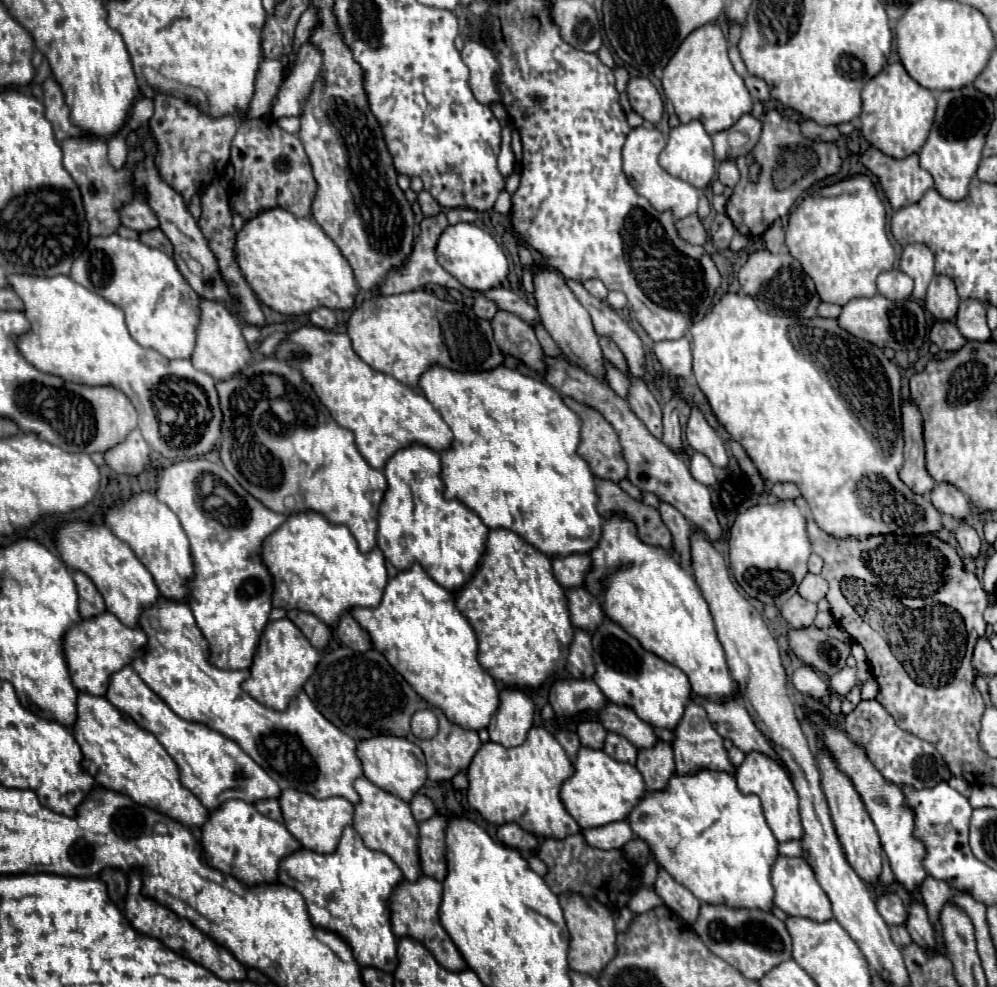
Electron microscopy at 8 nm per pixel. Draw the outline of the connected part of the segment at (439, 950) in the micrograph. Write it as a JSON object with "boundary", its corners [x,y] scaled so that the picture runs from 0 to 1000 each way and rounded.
{"boundary":[[[425,887],[417,895],[411,895],[411,893],[401,895],[399,901],[395,903],[393,911],[391,911],[393,943],[395,943],[397,949],[411,949],[411,951],[421,953],[437,970],[437,974],[445,982],[449,982],[449,984],[465,984],[467,982],[467,974],[463,972],[461,964],[453,955],[451,947],[441,937],[441,929],[439,929],[441,915],[443,915],[443,895],[441,893]]]}

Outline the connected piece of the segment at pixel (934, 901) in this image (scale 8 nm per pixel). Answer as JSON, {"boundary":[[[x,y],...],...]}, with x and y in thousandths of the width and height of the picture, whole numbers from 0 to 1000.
{"boundary":[[[931,889],[931,891],[925,895],[925,899],[923,899],[923,907],[925,907],[927,915],[929,915],[931,929],[933,929],[933,933],[935,933],[937,937],[941,935],[941,925],[943,925],[943,921],[947,919],[947,915],[949,915],[953,909],[957,909],[957,907],[967,907],[967,905],[969,905],[969,903],[963,903],[963,901],[951,897],[949,893],[941,893],[941,891],[937,891],[937,889]]]}

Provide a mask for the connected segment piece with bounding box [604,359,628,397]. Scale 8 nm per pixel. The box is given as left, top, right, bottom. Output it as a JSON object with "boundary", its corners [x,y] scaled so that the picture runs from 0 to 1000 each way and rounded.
{"boundary":[[[606,364],[606,374],[608,374],[610,390],[612,390],[622,402],[628,402],[628,398],[630,398],[630,386],[626,384],[626,380],[624,380],[610,364]]]}

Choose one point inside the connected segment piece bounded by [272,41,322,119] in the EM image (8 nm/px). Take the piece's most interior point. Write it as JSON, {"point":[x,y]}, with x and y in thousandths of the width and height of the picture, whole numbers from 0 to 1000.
{"point":[300,82]}

